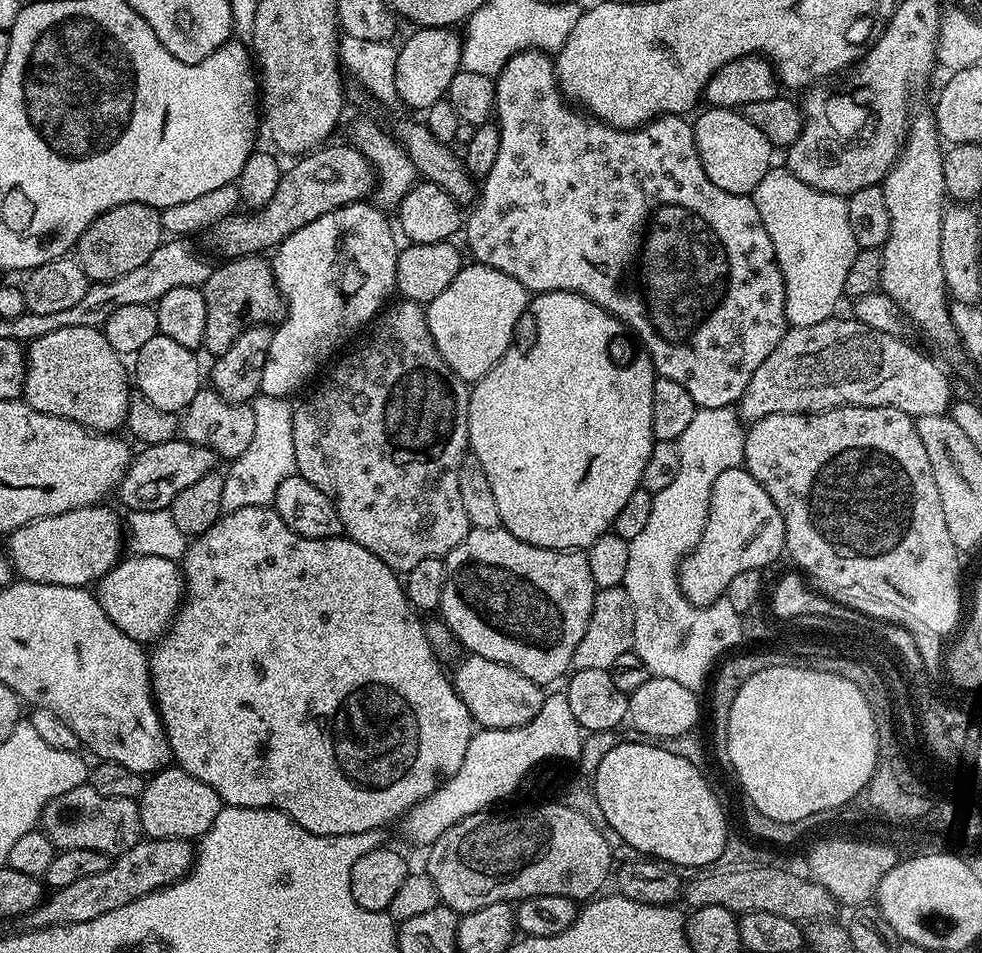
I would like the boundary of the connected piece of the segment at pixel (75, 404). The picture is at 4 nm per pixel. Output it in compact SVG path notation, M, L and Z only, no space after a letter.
M62 326L62 330L50 330L27 345L22 399L42 414L73 420L93 432L115 433L128 419L130 372L123 363L100 328Z

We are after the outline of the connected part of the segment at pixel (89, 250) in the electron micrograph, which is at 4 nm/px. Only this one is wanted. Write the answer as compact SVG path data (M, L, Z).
M126 202L102 213L80 236L74 249L75 259L89 281L99 282L122 278L130 270L142 266L165 239L160 212L142 202Z

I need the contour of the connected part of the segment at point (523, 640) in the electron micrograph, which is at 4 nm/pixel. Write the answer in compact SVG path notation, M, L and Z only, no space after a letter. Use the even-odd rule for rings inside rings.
M502 526L490 530L472 528L466 534L466 538L462 538L462 542L458 542L458 546L454 546L454 550L450 550L448 555L443 557L443 561L444 589L442 590L442 602L438 609L438 616L443 624L452 631L458 644L468 648L464 650L467 650L473 656L490 658L490 662L502 662L506 666L518 670L518 674L530 678L535 684L541 686L552 686L548 684L554 683L560 675L563 677L572 668L574 650L578 646L578 642L582 642L582 634L586 634L586 626L590 622L590 614L594 610L594 598L598 591L594 582L594 574L590 574L587 551L530 546L526 542L514 538L514 534L510 534Z

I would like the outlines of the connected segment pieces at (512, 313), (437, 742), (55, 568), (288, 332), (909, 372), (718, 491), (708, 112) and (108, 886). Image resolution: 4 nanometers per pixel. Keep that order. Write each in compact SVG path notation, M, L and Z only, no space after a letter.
M468 262L461 267L458 278L454 278L454 282L450 282L438 298L426 305L426 315L434 346L438 354L442 354L446 366L450 366L450 370L454 370L454 374L465 382L475 382L482 379L513 347L512 335L516 332L516 323L526 316L529 308L530 294L518 278L510 278L510 274L502 274L502 270L494 270L485 264Z
M246 506L246 507L245 507L245 508L239 508L239 509L238 509L238 510L234 510L234 511L233 511L233 512L226 512L226 513L223 513L223 515L221 515L221 517L220 517L220 519L219 519L219 520L217 520L217 521L216 521L216 524L215 524L215 525L214 525L214 526L210 526L210 530L206 530L206 531L205 531L205 532L203 532L203 533L202 533L202 535L200 535L200 536L198 536L198 537L195 537L195 539L193 539L193 540L192 540L192 541L191 541L191 543L189 543L189 545L188 545L188 549L186 549L186 550L185 550L185 551L184 551L184 555L183 555L183 557L182 557L182 571L183 571L183 574L184 574L184 598L183 598L183 601L182 601L182 603L181 603L181 605L180 605L180 611L179 611L179 612L177 612L177 614L176 614L176 617L174 617L174 619L173 619L173 620L172 620L172 623L171 623L171 624L169 624L169 625L168 625L168 630L167 630L167 632L165 632L165 633L164 633L164 635L163 635L163 636L161 636L161 637L160 637L160 639L159 639L159 640L157 640L157 641L155 641L155 643L153 643L153 644L152 644L152 645L151 645L151 648L150 648L150 651L149 651L149 652L148 652L148 676L149 676L149 677L150 677L150 679L152 679L152 698L153 698L153 700L155 700L155 701L156 701L156 709L157 709L157 710L158 710L158 711L160 711L160 721L161 721L161 722L162 722L162 726L163 726L163 727L164 727L164 733L165 733L165 734L166 734L166 738L167 738L167 739L168 739L168 745L169 745L169 746L170 746L170 750L171 750L171 751L172 751L172 758L173 758L173 761L175 761L175 763L176 763L176 764L177 764L177 765L178 765L178 767L179 767L179 768L181 768L181 769L182 769L182 770L186 770L186 774L190 774L190 775L191 775L191 776L193 776L193 777L194 777L194 778L198 778L198 782L206 782L206 786L210 786L210 790L214 790L214 791L215 791L215 792L216 792L216 793L218 793L218 795L220 795L220 798L221 798L221 801L223 801L223 803L224 803L224 804L225 804L225 805L227 805L227 807L229 807L229 808L277 808L277 809L278 809L278 810L279 810L279 812L284 812L284 813L285 813L285 814L286 814L286 815L287 815L287 816L289 816L289 817L290 817L290 818L291 818L291 819L292 819L292 821L294 821L294 822L295 822L295 824L297 824L297 825L298 825L298 826L302 826L302 827L303 827L303 828L304 828L304 829L305 829L305 830L307 830L307 831L308 831L308 832L309 832L309 833L310 833L310 834L318 834L318 835L319 835L319 836L341 836L341 835L342 835L342 834L362 834L362 833L363 833L363 832L375 832L375 831L377 831L377 830L380 830L380 829L383 829L383 828L384 828L384 827L385 827L385 826L384 826L384 825L383 825L383 824L388 824L388 823L390 823L390 822L391 822L391 820L393 820L393 822L396 822L396 821L399 821L399 820L400 820L400 819L401 819L401 817L403 817L403 815L404 815L404 813L406 813L406 812L408 812L408 811L410 811L410 809L412 809L412 808L413 808L413 807L414 807L414 805L415 805L415 804L417 804L417 803L418 803L418 802L422 802L422 801L423 801L423 800L425 800L425 799L426 799L426 797L428 797L428 796L429 796L429 795L430 795L430 794L434 794L434 790L438 790L438 789L439 789L439 788L440 788L440 785L441 785L441 784L445 784L445 782L447 782L447 781L448 781L448 780L449 780L449 779L450 779L450 778L451 778L451 776L453 776L453 775L454 775L454 774L458 774L458 766L462 766L462 758L466 758L466 746L470 746L470 742L471 742L471 741L472 741L472 738L473 738L473 735L474 735L474 721L473 721L473 718L472 718L472 715L471 715L471 714L470 714L470 710L466 710L466 702L462 702L462 698L458 698L458 694L457 694L457 693L456 693L456 688L455 688L455 686L454 686L454 685L452 685L452 681L451 681L451 679L450 679L450 676L449 676L449 673L448 673L448 672L447 672L447 671L446 671L446 672L445 672L445 673L444 673L444 672L443 672L443 670L442 670L442 669L440 669L440 664L439 664L439 662L438 662L438 661L436 661L436 659L438 659L438 653L437 653L437 651L436 651L436 649L435 649L435 648L433 648L433 647L432 647L432 643L430 643L430 641L429 641L429 640L428 640L428 629L427 629L427 627L426 627L426 624L425 624L425 621L423 621L423 622L422 622L422 621L420 621L420 620L419 620L419 618L420 618L420 619L421 619L421 617L420 617L420 616L419 616L419 615L417 615L417 613L416 613L416 612L415 612L415 611L414 611L414 609L413 609L413 607L412 607L412 605L411 605L411 604L409 604L409 603L408 603L408 595L407 595L407 594L406 594L406 593L404 593L404 586L403 586L403 583L402 583L402 580L401 580L401 577L400 577L400 576L399 576L399 575L397 575L397 573L395 573L395 572L393 572L393 571L392 571L392 568L391 568L391 567L390 567L390 566L386 566L386 562L382 562L382 558L378 558L378 557L377 557L377 556L375 556L375 555L374 555L374 554L370 554L370 550L366 550L366 546L358 546L358 542L354 542L354 541L353 541L353 540L350 540L350 539L348 539L348 537L347 537L347 536L345 536L345 535L343 535L343 534L341 534L341 535L338 535L338 536L331 536L331 537L330 537L330 538L306 538L306 537L305 537L305 536L303 536L303 535L302 535L302 534L298 534L298 533L297 533L297 532L295 532L295 531L294 531L294 530L290 530L290 526L286 526L286 522L282 522L282 518L281 518L281 517L280 517L280 515L278 515L278 514L277 514L277 513L276 513L276 510L275 510L275 507L272 507L272 506Z
M103 503L87 504L85 508L38 518L15 528L6 544L15 575L21 580L71 588L99 582L121 559L120 544L122 548L126 540L122 516L104 507Z
M372 202L347 204L330 214L322 214L322 218L314 218L314 222L306 222L302 230L294 230L294 234L276 245L270 263L276 286L286 305L286 315L275 325L270 338L266 366L262 366L260 392L263 395L292 398L319 370L320 363L331 358L332 351L347 336L354 335L363 324L371 325L393 299L396 292L398 243L387 218L379 210Z
M833 316L830 319L824 319L822 322L818 322L817 325L789 328L787 334L783 336L780 342L778 342L778 346L770 352L770 355L766 358L765 362L762 362L761 366L758 366L758 369L754 370L754 375L750 378L749 385L746 386L746 390L740 396L738 401L738 411L741 419L745 423L751 424L756 420L760 420L762 417L768 417L770 414L802 412L811 412L815 414L817 412L848 407L850 405L866 406L867 408L894 408L902 410L903 413L906 413L913 418L926 417L929 414L945 415L949 411L954 400L954 395L952 396L952 386L947 376L930 357L926 356L912 345L904 342L904 339L900 336L886 334L885 331L874 330L873 327L866 326L855 318L846 318Z
M745 467L722 470L722 474L718 474L718 482L714 482L712 487L708 521L702 530L702 538L696 543L696 547L681 559L680 590L692 604L716 604L719 596L721 599L727 593L730 582L734 582L738 574L743 574L746 570L767 569L767 564L774 563L780 555L783 557L785 552L784 519L778 506L774 506L770 494L766 494L766 490Z
M705 107L705 112L694 120L692 129L696 139L696 149L702 162L702 170L706 170L706 178L714 182L722 190L730 194L746 196L751 194L766 178L768 169L773 167L774 149L772 143L744 117L743 111L730 108Z
M142 838L130 850L120 853L109 863L102 874L93 874L90 878L82 878L70 886L49 891L44 900L33 912L23 917L25 929L63 928L78 922L90 922L102 914L110 914L110 910L118 910L118 906L126 906L126 902L134 902L159 888L174 884L188 874L194 863L194 848L187 840L178 838L162 838L149 840Z

